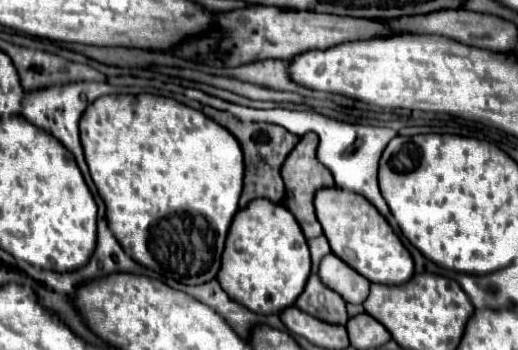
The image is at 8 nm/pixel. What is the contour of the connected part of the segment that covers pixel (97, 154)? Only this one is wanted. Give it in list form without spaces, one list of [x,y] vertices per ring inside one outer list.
[[[141,93],[141,95],[105,95],[99,97],[95,103],[91,103],[79,123],[81,129],[81,141],[83,141],[83,151],[85,151],[85,161],[89,165],[89,173],[93,183],[97,185],[97,191],[101,195],[101,199],[107,205],[107,221],[109,221],[109,229],[115,233],[115,239],[123,245],[125,253],[129,257],[133,257],[139,265],[151,269],[157,275],[163,275],[167,279],[179,281],[183,285],[203,285],[211,279],[217,277],[219,269],[221,269],[221,253],[225,247],[225,237],[229,231],[229,225],[239,209],[239,197],[243,191],[243,151],[239,147],[239,143],[235,141],[235,137],[231,137],[231,133],[227,133],[227,129],[223,129],[221,125],[217,125],[215,121],[211,121],[209,117],[205,117],[201,111],[195,111],[175,99],[169,97],[159,97],[159,95],[149,95],[149,93]]]

